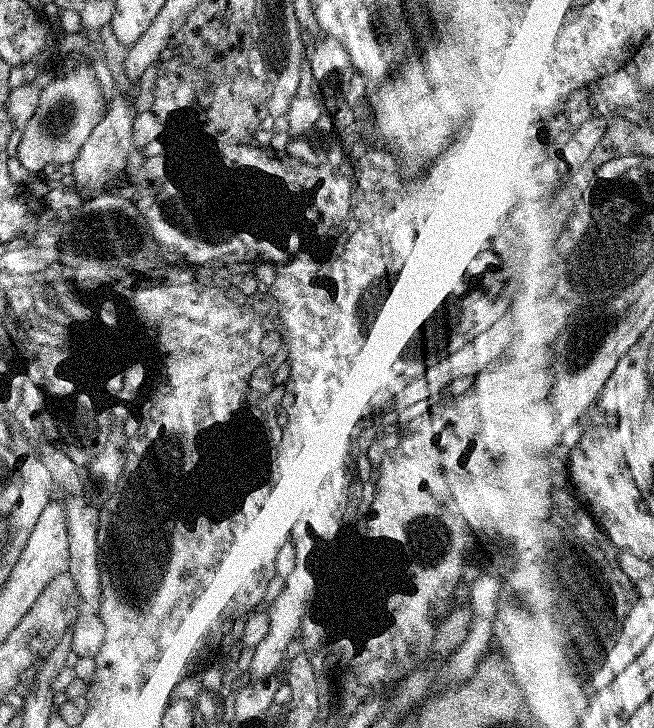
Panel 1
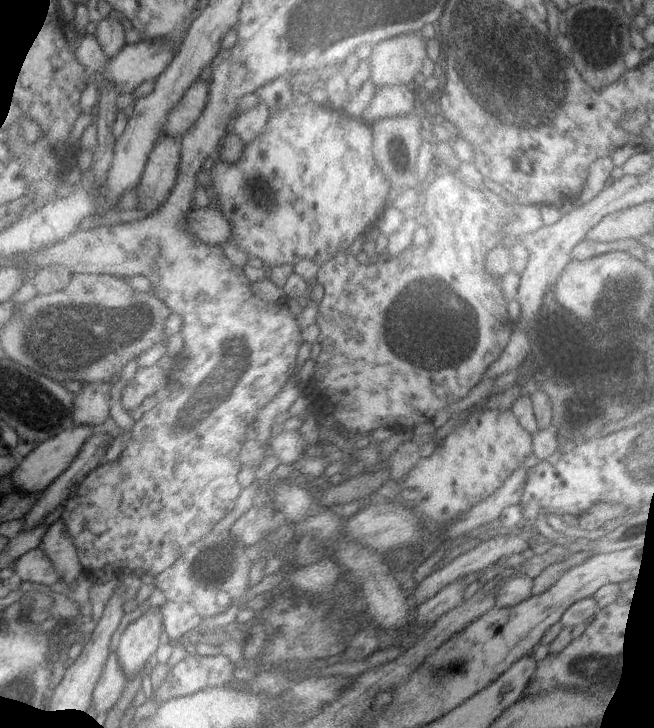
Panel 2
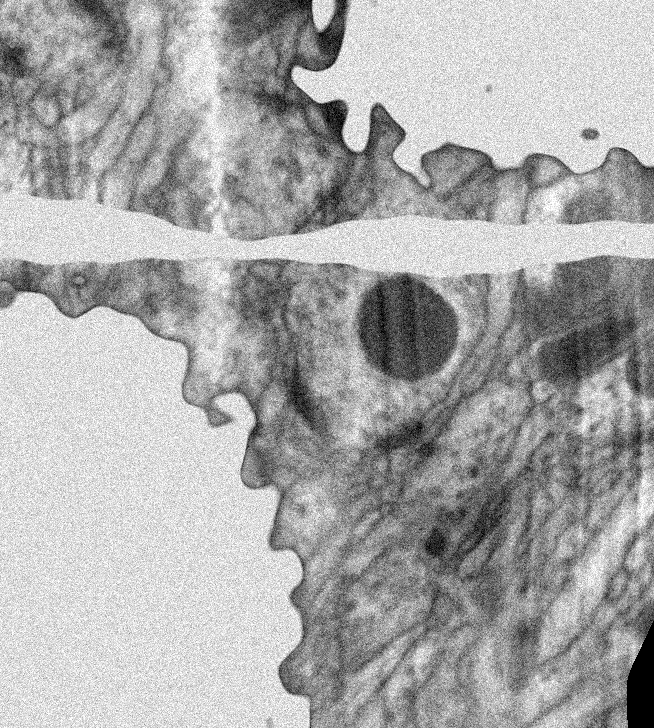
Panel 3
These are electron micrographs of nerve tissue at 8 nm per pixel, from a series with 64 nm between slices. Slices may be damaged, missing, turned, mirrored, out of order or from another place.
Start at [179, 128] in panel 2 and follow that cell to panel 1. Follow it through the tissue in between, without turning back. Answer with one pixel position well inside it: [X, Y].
[148, 127]

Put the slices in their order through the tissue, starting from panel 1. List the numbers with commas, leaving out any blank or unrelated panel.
1, 3, 2

